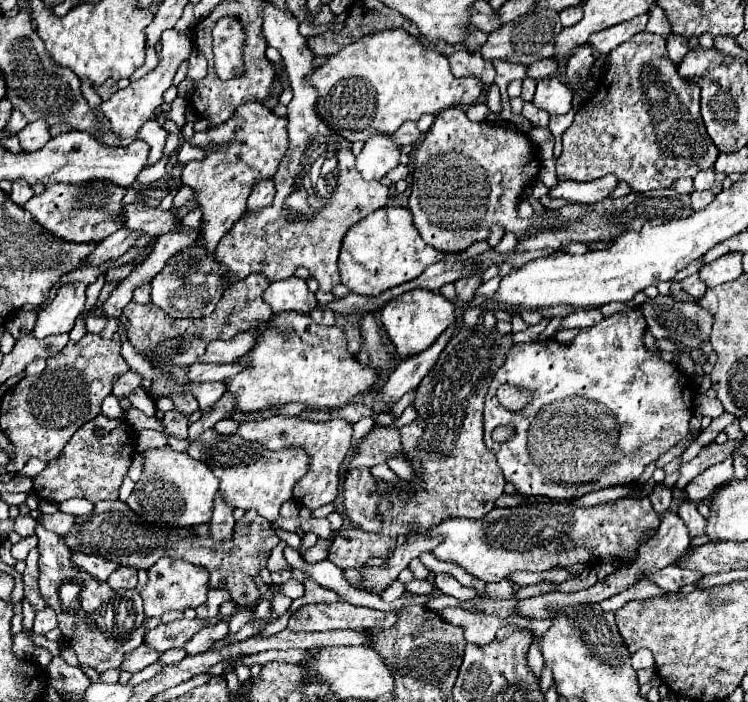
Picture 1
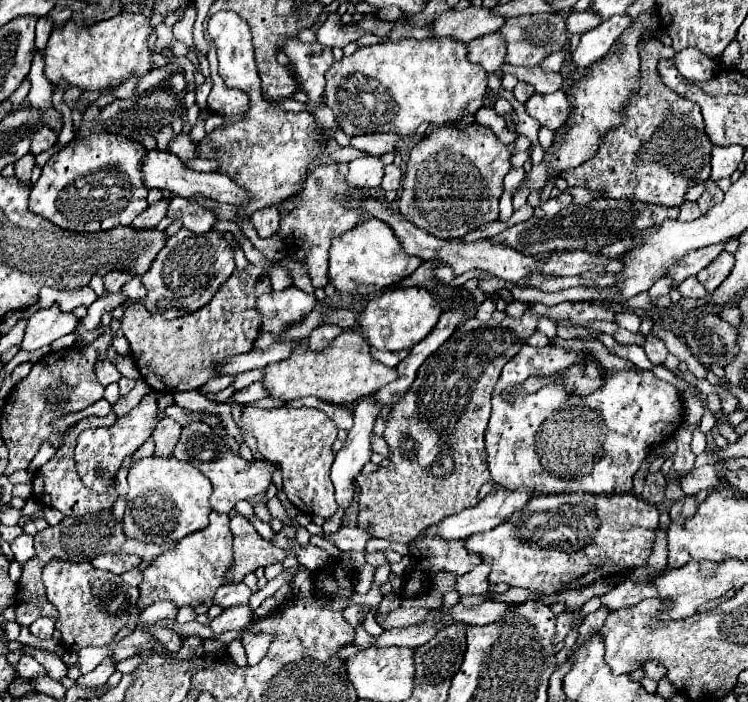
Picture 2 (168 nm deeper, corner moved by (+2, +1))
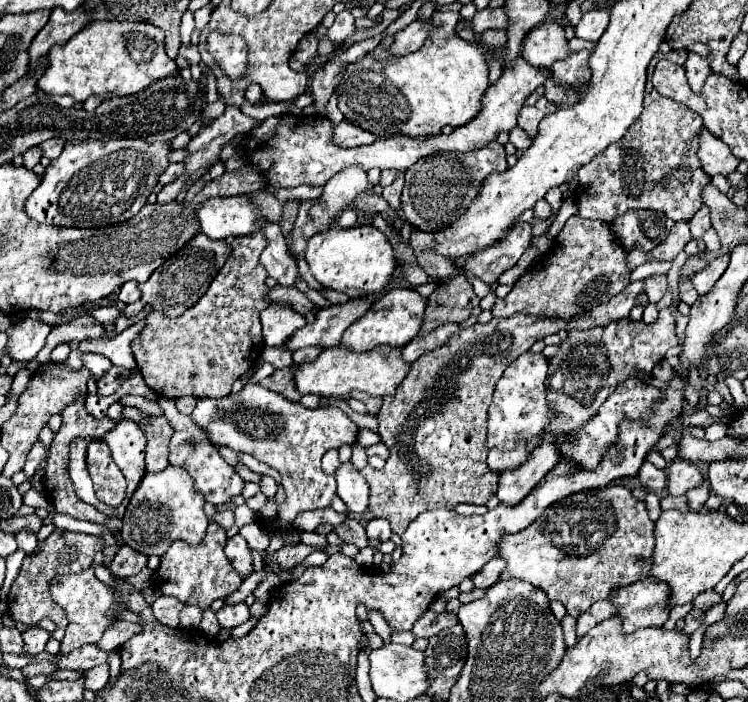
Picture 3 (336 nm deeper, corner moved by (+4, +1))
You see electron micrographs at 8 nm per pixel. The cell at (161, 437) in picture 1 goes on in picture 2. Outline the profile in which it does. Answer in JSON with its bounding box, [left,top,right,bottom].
[172,421,276,513]

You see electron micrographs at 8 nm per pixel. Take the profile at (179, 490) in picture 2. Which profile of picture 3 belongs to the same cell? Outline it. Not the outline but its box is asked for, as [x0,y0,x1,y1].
[120,465,208,555]

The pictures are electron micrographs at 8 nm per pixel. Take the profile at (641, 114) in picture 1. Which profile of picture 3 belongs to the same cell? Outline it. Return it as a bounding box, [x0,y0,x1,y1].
[578,51,710,223]

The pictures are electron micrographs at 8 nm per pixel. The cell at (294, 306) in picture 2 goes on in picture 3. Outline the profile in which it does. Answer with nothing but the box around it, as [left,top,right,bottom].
[262,303,306,347]

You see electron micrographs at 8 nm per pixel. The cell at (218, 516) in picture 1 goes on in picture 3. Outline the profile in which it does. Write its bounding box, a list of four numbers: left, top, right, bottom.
[156,523,242,609]

